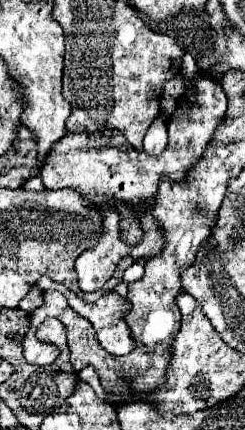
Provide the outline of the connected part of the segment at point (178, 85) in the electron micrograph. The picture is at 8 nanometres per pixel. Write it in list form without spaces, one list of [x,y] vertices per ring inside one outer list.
[[[172,77],[170,81],[166,81],[162,85],[162,95],[170,95],[170,97],[180,97],[184,91],[184,81],[180,77]]]

